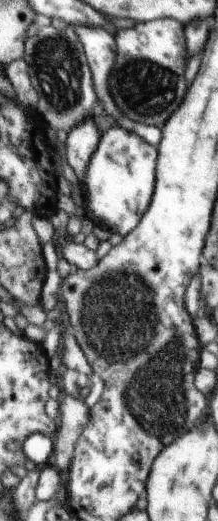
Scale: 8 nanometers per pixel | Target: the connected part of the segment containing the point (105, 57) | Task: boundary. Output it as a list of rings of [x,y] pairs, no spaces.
[[[74,26],[77,38],[83,47],[83,52],[91,73],[93,88],[97,101],[102,106],[103,113],[110,115],[121,125],[127,121],[119,109],[113,104],[110,92],[107,92],[107,81],[115,58],[115,41],[113,35],[100,28],[88,26]]]

